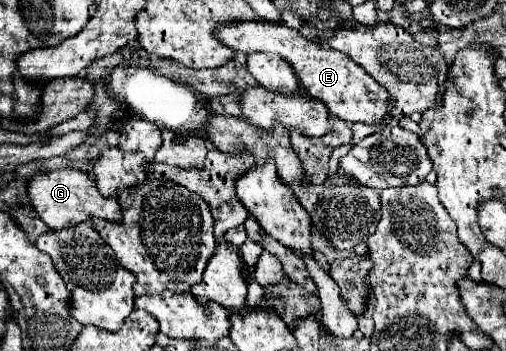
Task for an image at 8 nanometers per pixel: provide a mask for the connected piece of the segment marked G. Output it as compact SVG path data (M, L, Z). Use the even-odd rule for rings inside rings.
M55 169L45 173L35 173L27 181L27 197L37 215L47 223L49 229L61 229L89 221L89 217L103 217L109 221L121 221L121 211L117 199L103 199L95 187L95 179L79 169Z

